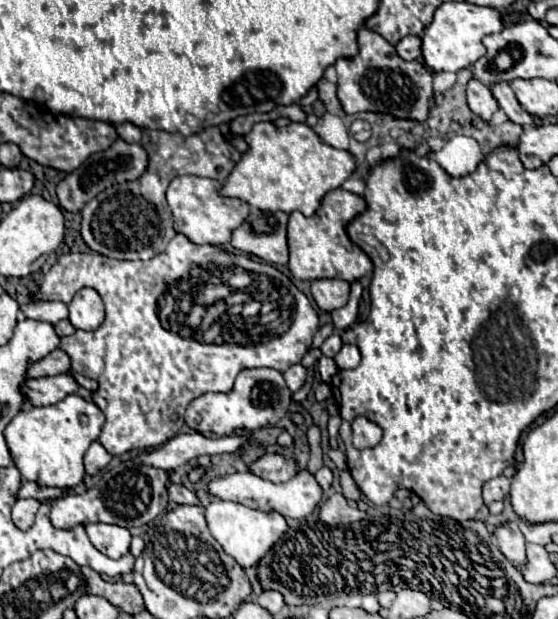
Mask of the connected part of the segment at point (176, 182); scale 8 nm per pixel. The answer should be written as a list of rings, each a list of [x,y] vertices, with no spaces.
[[[194,175],[174,177],[166,189],[166,201],[174,215],[174,231],[186,235],[192,243],[222,245],[230,241],[230,235],[242,219],[248,215],[248,205],[242,199],[230,199],[218,195],[220,183],[214,179],[202,179]]]

